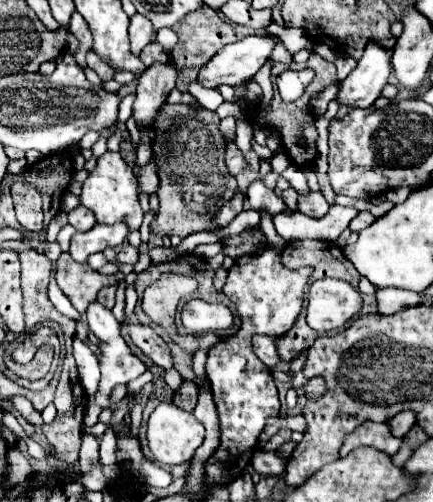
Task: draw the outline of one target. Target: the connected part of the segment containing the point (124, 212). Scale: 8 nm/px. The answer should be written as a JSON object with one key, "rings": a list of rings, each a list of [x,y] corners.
{"rings":[[[107,151],[97,159],[95,169],[89,173],[89,177],[83,183],[83,191],[79,199],[81,199],[81,205],[93,211],[93,215],[97,217],[97,223],[125,221],[129,223],[131,229],[139,229],[143,223],[143,211],[137,197],[137,177],[119,153]]]}

